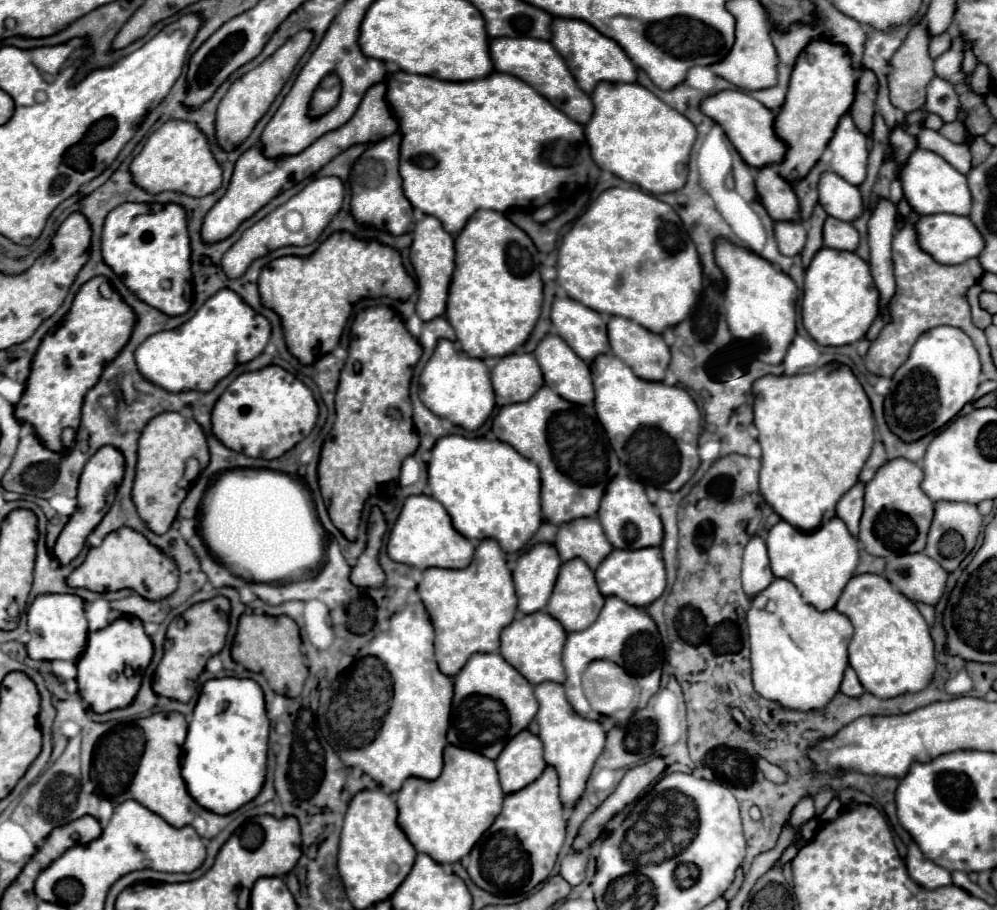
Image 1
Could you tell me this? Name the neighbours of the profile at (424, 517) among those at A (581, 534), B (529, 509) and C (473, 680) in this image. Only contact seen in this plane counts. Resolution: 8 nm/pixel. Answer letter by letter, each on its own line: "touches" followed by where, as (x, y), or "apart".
A: apart
B: touches (451, 521)
C: apart

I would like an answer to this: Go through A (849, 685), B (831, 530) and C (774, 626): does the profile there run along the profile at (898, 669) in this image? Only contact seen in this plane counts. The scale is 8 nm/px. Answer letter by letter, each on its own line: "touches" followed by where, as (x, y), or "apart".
A: touches (858, 677)
B: touches (843, 589)
C: touches (852, 632)

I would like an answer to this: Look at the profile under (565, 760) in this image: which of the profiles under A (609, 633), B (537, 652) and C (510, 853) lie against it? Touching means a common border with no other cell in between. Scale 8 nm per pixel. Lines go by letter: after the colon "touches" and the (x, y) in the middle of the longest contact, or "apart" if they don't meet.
A: touches (575, 709)
B: touches (549, 680)
C: touches (558, 784)

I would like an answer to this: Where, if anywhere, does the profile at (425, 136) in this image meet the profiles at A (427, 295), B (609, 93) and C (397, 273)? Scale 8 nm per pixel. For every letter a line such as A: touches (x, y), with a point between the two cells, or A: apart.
A: touches (439, 222)
B: touches (589, 150)
C: apart

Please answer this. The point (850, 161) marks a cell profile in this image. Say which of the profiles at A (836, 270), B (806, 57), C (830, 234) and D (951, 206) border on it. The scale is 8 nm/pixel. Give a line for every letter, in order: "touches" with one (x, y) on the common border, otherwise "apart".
A: apart
B: touches (834, 130)
C: apart
D: apart

